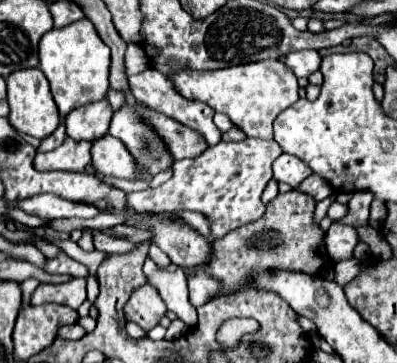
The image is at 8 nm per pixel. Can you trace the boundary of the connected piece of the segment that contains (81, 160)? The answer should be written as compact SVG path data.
M70 137L64 139L60 147L48 153L36 153L34 169L38 171L84 171L90 163L90 141L74 141Z

